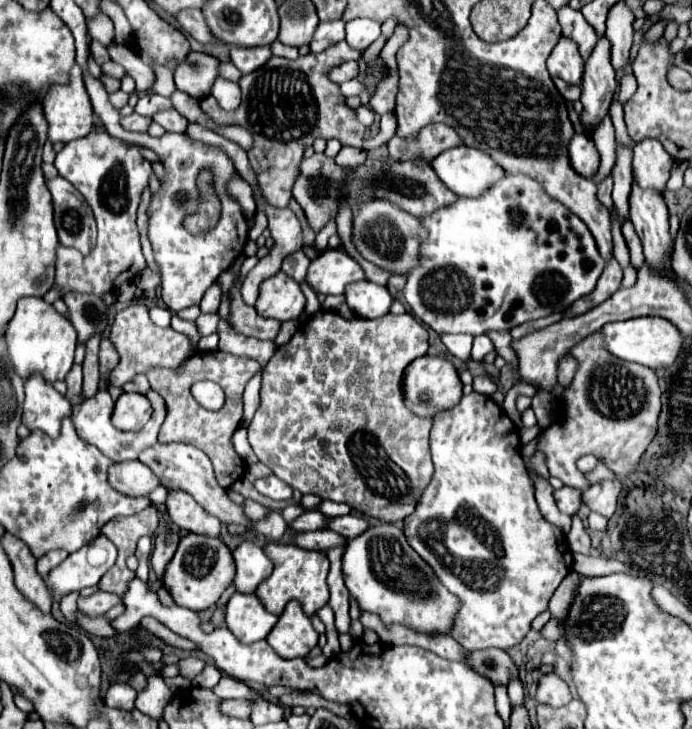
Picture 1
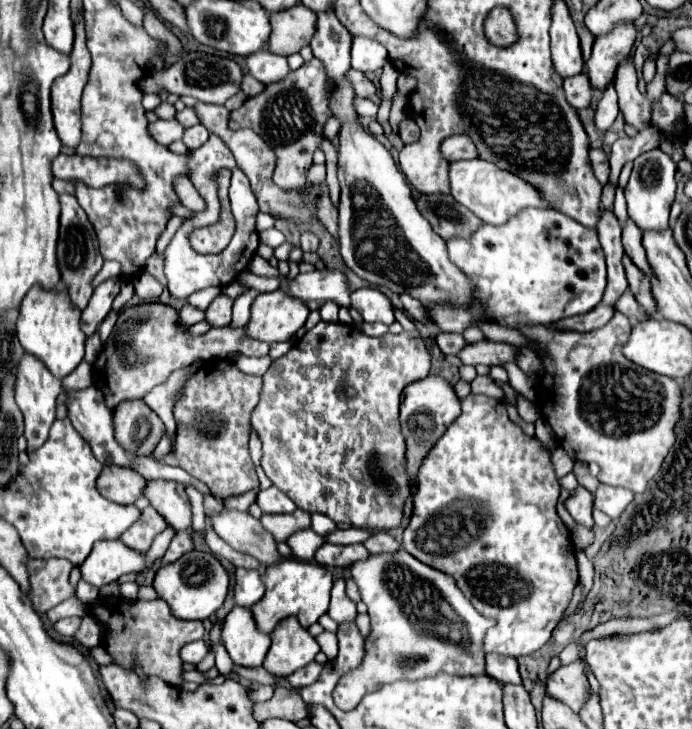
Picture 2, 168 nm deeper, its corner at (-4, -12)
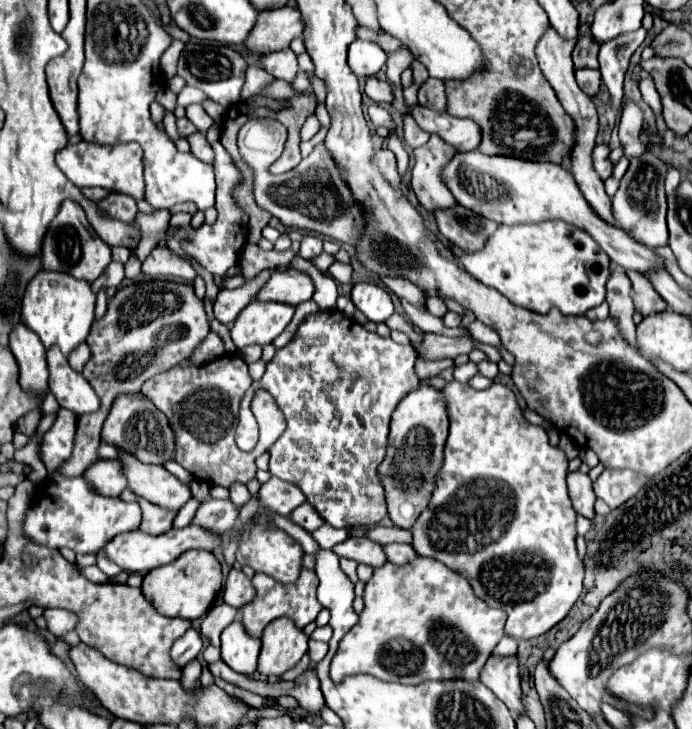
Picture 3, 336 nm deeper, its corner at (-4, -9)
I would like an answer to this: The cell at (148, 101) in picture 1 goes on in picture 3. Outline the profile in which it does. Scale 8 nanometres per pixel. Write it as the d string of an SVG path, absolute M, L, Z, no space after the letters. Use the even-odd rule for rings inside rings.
M188 105L186 107L186 117L198 127L198 131L208 131L210 127L212 127L212 119L208 117L208 113L204 111L204 107L202 105Z

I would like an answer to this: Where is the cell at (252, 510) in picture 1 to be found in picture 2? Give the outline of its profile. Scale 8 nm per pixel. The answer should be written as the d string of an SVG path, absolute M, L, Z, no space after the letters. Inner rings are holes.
M296 508L292 514L262 514L260 522L276 538L276 542L284 542L296 530L310 526L308 512L300 508Z

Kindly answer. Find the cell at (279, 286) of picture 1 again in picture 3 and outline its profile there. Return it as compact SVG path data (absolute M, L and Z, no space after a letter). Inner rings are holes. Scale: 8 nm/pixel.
M252 301L246 305L232 323L232 341L238 349L248 345L268 345L278 337L294 315L292 305Z

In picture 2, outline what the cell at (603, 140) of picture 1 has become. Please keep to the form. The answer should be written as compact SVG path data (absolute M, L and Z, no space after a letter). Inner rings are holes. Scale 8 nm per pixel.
M612 84L608 86L608 90L604 92L602 98L604 98L604 100L598 102L598 108L596 108L596 114L594 114L594 124L596 124L596 128L598 128L602 134L606 134L608 128L612 126L612 122L616 120L618 112L620 112L620 110L618 110L616 90L614 90Z

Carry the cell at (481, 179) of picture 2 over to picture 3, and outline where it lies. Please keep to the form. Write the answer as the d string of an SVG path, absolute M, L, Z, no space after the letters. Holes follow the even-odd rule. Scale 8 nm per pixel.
M474 149L472 153L456 153L448 161L448 165L444 165L442 181L448 185L450 193L460 205L472 209L474 213L490 217L496 223L516 225L560 219L576 225L578 229L584 229L608 253L610 261L624 269L632 269L642 275L650 275L656 269L666 269L664 259L656 251L636 243L620 227L600 221L600 217L592 213L588 201L584 201L584 195L580 195L572 173L562 165L548 161L520 161L518 157L484 155Z

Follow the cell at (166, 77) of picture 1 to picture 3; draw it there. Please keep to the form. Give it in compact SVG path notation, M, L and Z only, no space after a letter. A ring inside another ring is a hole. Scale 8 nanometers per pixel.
M186 85L180 93L178 93L178 105L182 107L188 107L190 103L204 103L208 99L208 95L196 87L190 87Z

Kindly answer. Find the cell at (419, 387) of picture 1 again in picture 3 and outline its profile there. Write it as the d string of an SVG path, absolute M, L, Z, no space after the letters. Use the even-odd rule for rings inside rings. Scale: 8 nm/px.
M420 385L416 391L406 395L392 413L388 451L384 461L378 465L380 481L386 493L388 517L396 527L410 529L416 517L428 507L432 497L436 475L444 463L444 443L448 439L448 415L446 405L438 389Z

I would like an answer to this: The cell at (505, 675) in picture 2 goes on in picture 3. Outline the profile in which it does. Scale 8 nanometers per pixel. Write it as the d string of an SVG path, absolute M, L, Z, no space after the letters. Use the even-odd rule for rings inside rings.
M504 637L498 645L496 645L496 649L494 649L494 653L500 653L500 655L516 655L516 649L518 649L518 641L514 639L514 637Z

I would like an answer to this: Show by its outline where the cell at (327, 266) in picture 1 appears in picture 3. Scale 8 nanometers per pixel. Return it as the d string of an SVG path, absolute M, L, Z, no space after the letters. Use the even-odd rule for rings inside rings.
M286 269L286 271L274 271L270 275L270 279L262 285L260 293L256 293L256 301L298 305L302 301L312 299L312 293L314 293L314 283L306 273L300 273L296 269Z

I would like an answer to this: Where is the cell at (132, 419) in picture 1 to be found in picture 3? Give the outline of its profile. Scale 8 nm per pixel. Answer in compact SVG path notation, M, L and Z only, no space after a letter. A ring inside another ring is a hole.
M142 393L116 397L116 401L112 403L112 409L110 409L110 415L104 421L104 429L102 429L100 437L104 443L110 443L110 445L118 447L120 451L134 455L142 463L164 465L168 459L174 457L174 449L176 449L174 433L172 433L172 427L168 425L168 419Z

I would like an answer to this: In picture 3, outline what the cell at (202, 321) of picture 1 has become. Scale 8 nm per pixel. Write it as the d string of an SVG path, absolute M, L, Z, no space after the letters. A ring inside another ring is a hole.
M264 269L260 271L254 279L250 279L244 287L240 289L234 289L234 291L228 291L228 289L222 289L216 297L216 303L214 303L214 317L220 321L220 323L226 323L230 325L238 313L252 301L252 297L258 293L258 289L268 281L268 277L272 275L274 269Z

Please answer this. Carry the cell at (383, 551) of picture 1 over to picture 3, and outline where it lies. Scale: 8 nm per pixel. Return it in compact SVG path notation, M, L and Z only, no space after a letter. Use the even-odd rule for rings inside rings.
M418 557L408 565L386 563L376 567L374 575L366 583L360 621L342 637L330 665L330 677L340 683L346 675L368 673L382 681L398 681L408 685L446 679L476 681L486 659L504 637L504 623L506 613L484 605L484 601L472 593L468 581L444 563L428 557Z

